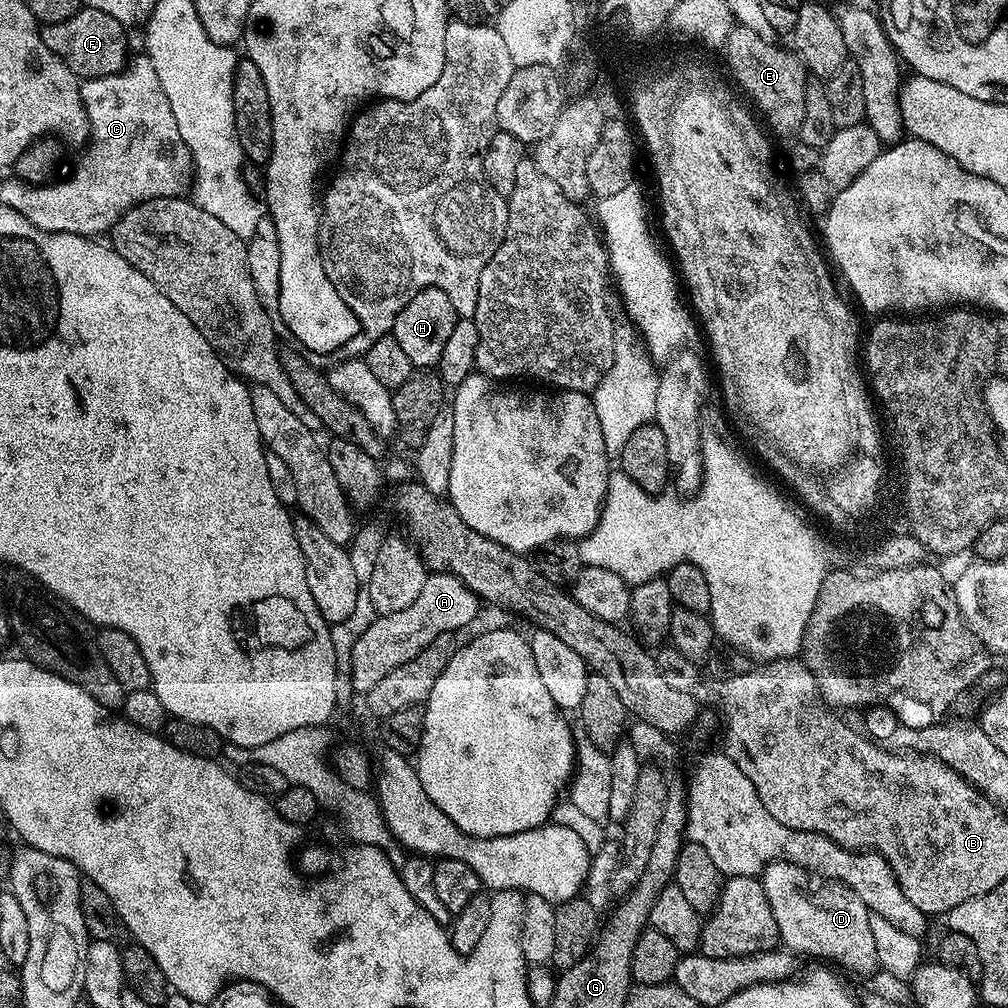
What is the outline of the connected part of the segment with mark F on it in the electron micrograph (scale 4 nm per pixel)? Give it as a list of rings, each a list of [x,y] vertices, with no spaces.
[[[85,6],[74,14],[74,18],[66,18],[66,22],[57,24],[46,24],[42,28],[48,49],[81,78],[109,76],[126,67],[130,60],[130,51],[128,52],[128,40],[124,33],[125,26],[109,13]]]

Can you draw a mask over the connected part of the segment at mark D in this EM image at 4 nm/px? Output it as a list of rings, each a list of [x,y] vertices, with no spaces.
[[[785,860],[767,864],[758,879],[766,894],[770,914],[774,914],[778,922],[780,944],[787,951],[801,957],[822,956],[826,960],[837,960],[842,967],[860,976],[877,971],[878,950],[870,931],[872,913],[850,886],[839,882],[807,884],[804,869]]]

